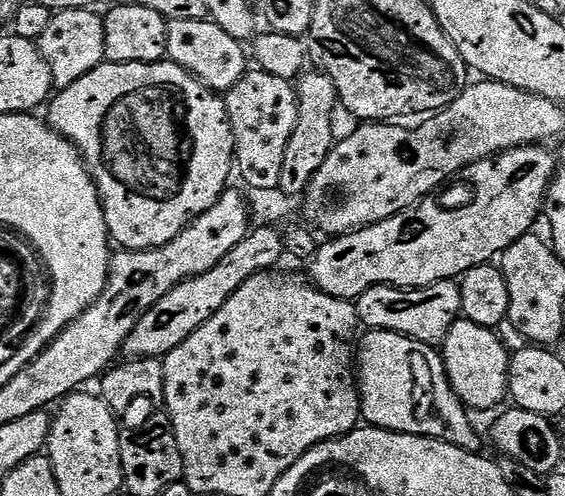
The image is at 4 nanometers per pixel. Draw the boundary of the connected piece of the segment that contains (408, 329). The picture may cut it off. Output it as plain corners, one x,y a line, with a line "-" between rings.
456,281
436,282
430,286
372,286
355,302
362,327
369,330
390,330
431,347
444,343
447,332
462,317
461,287

